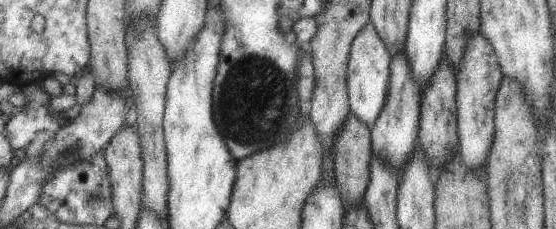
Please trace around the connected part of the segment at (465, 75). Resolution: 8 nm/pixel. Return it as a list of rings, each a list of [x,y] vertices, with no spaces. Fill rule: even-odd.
[[[478,30],[476,34],[470,34],[470,38],[466,40],[462,60],[458,64],[458,70],[455,71],[458,150],[468,170],[476,170],[485,165],[492,146],[495,94],[503,78],[496,59],[496,54],[486,36]]]

